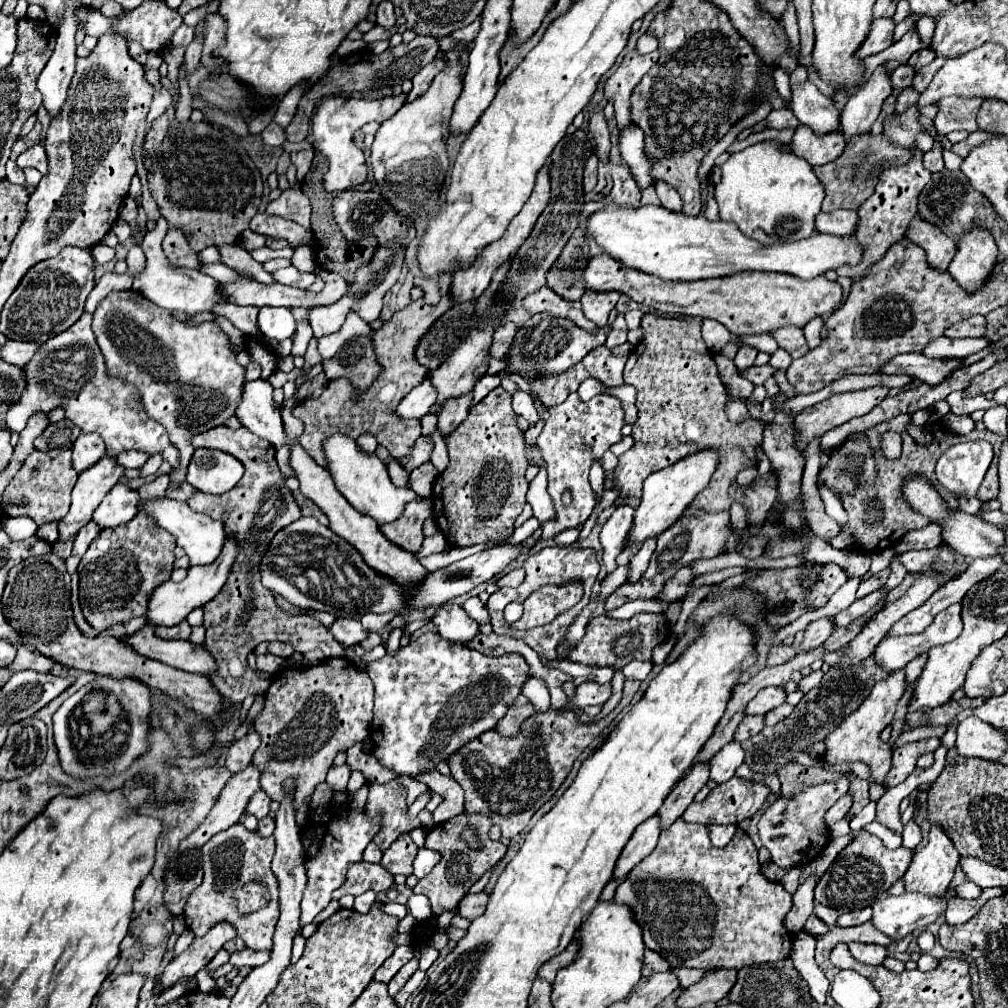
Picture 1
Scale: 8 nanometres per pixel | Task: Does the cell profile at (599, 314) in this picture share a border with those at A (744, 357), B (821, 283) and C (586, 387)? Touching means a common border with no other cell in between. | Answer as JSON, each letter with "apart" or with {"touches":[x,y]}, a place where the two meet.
{"A":"apart","B":{"touches":[603,291]},"C":"apart"}

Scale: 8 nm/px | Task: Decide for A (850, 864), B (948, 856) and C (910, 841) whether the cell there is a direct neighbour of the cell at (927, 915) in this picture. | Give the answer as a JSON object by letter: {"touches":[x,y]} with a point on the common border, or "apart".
{"A":{"touches":[876,901]},"B":{"touches":[926,895]},"C":"apart"}

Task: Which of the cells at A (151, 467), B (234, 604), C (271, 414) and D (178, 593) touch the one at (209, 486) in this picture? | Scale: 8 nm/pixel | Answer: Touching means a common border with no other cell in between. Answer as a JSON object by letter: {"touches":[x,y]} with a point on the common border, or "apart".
{"A":"apart","B":{"touches":[228,454]},"C":"apart","D":"apart"}

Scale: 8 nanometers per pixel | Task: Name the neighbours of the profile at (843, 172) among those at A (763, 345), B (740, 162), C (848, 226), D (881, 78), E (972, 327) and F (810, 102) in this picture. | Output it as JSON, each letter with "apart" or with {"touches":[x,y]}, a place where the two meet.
{"A":"apart","B":{"touches":[822,186]},"C":{"touches":[838,209]},"D":{"touches":[858,134]},"E":"apart","F":"apart"}

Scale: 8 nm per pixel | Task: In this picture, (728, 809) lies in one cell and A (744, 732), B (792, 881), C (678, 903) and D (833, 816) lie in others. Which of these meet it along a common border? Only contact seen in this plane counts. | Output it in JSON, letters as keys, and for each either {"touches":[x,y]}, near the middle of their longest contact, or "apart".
{"A":"apart","B":"apart","C":{"touches":[693,822]},"D":"apart"}

